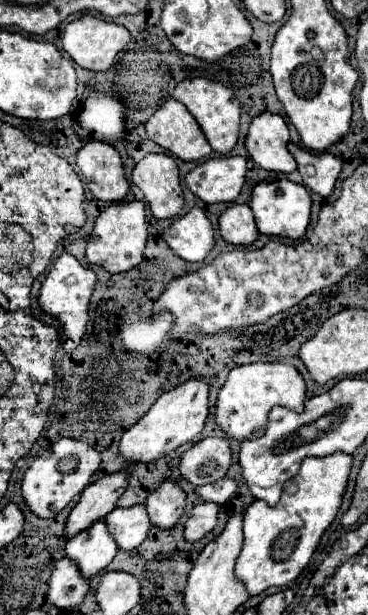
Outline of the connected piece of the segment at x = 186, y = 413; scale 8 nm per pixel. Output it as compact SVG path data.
M191 377L189 381L177 385L175 389L163 393L153 407L141 417L131 429L127 429L119 443L119 453L129 463L147 463L155 461L179 445L195 439L207 421L209 415L209 381L205 377Z

